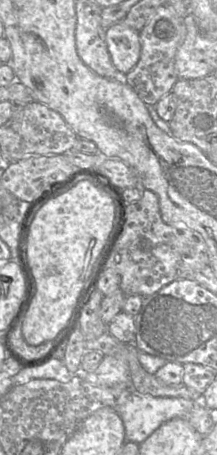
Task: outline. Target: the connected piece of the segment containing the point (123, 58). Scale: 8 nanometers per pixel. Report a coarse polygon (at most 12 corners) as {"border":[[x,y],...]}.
{"border":[[119,21],[105,40],[119,75],[139,61],[139,32]]}

